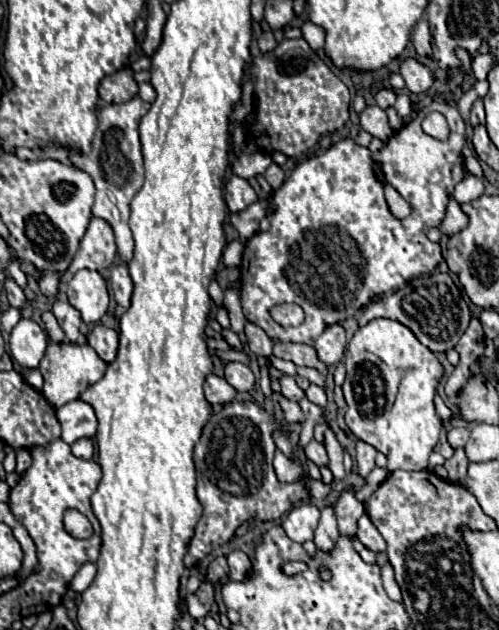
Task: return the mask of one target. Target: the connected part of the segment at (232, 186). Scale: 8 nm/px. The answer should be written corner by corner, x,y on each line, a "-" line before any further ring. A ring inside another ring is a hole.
231,177
229,183
225,185
225,201
230,213
239,213
247,209
251,203
257,201
257,195
253,187
241,179
241,177

